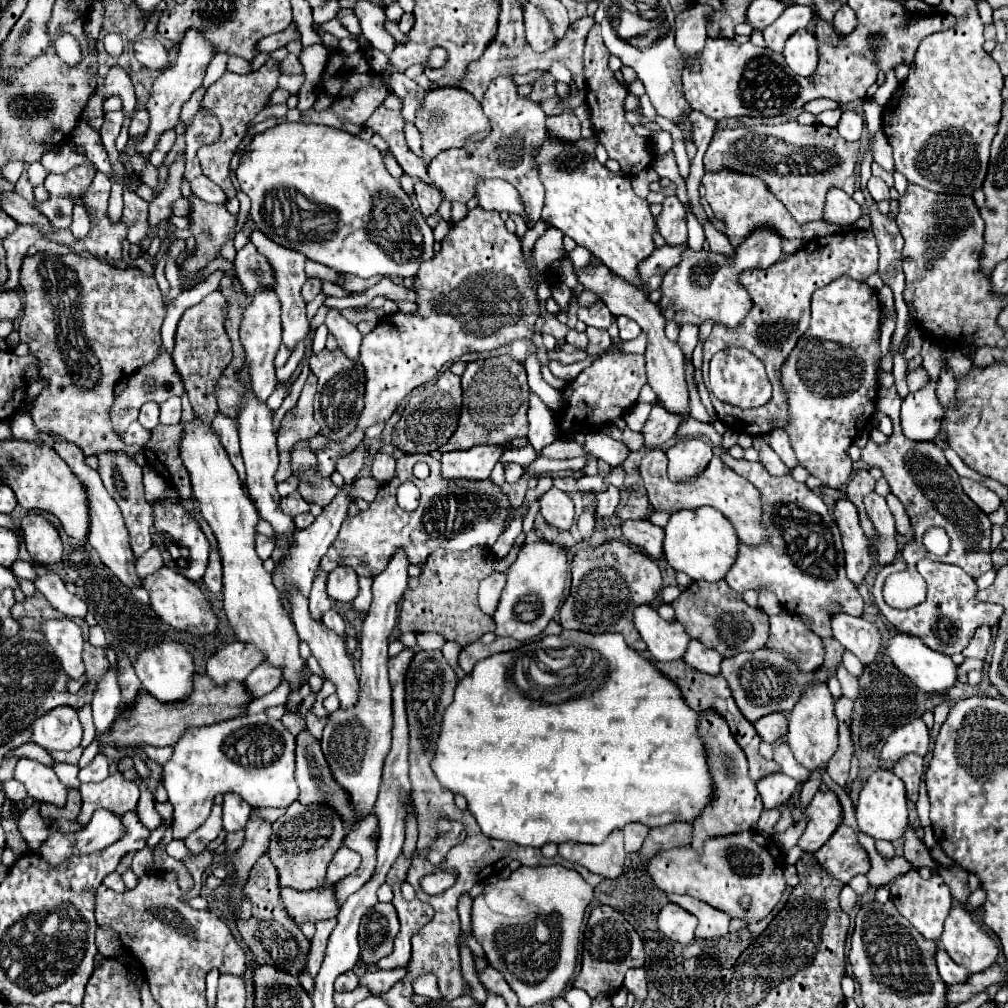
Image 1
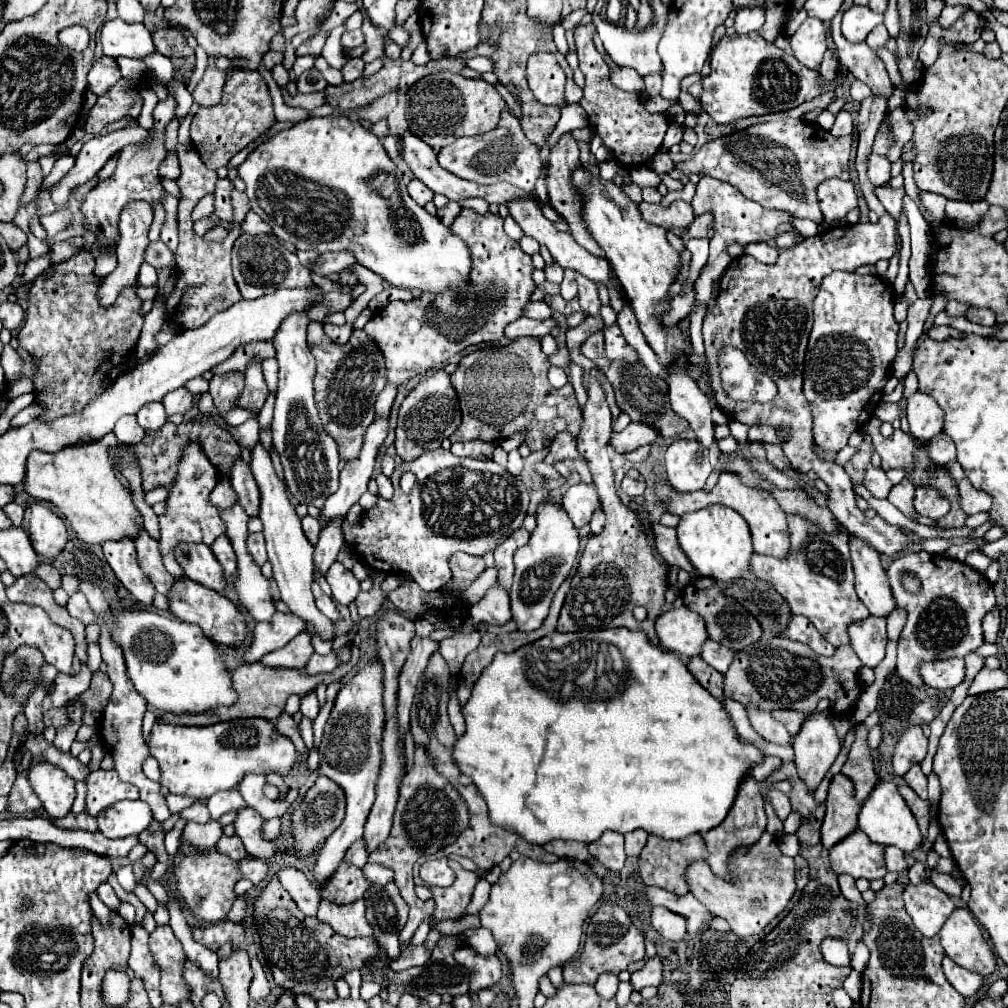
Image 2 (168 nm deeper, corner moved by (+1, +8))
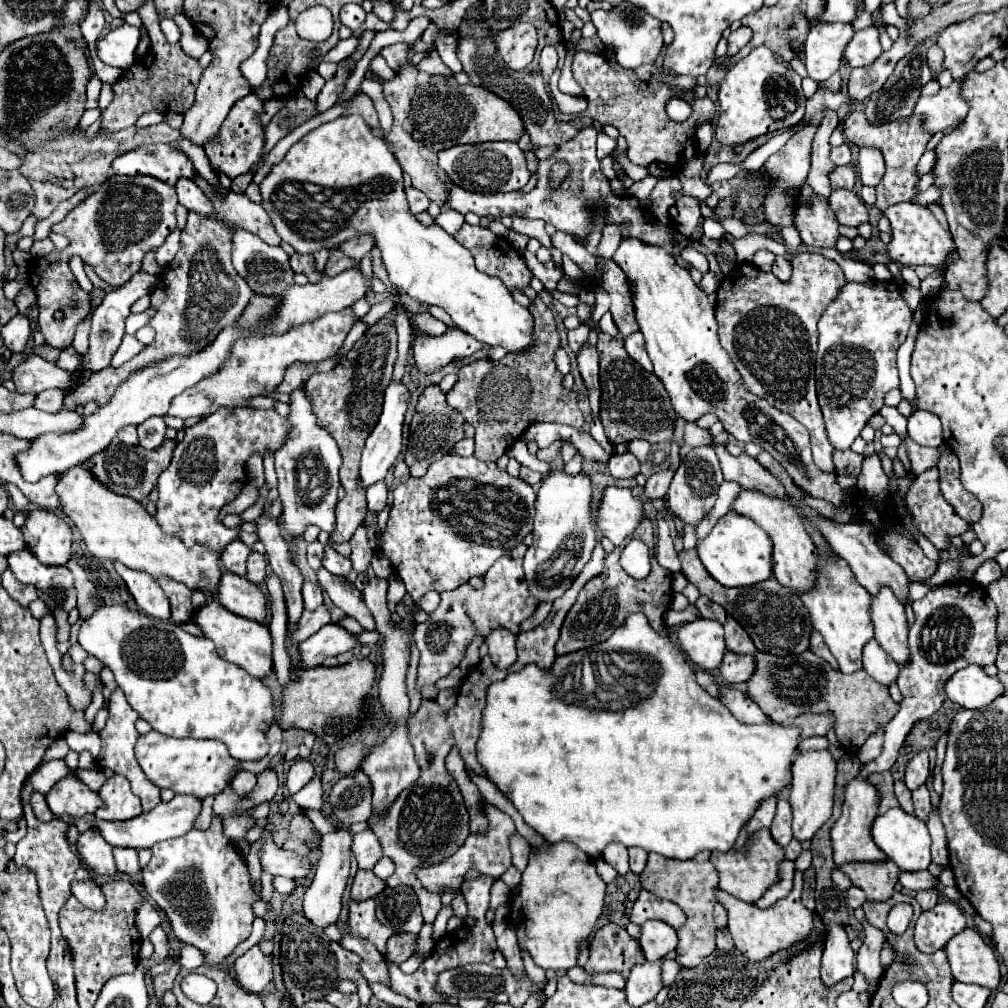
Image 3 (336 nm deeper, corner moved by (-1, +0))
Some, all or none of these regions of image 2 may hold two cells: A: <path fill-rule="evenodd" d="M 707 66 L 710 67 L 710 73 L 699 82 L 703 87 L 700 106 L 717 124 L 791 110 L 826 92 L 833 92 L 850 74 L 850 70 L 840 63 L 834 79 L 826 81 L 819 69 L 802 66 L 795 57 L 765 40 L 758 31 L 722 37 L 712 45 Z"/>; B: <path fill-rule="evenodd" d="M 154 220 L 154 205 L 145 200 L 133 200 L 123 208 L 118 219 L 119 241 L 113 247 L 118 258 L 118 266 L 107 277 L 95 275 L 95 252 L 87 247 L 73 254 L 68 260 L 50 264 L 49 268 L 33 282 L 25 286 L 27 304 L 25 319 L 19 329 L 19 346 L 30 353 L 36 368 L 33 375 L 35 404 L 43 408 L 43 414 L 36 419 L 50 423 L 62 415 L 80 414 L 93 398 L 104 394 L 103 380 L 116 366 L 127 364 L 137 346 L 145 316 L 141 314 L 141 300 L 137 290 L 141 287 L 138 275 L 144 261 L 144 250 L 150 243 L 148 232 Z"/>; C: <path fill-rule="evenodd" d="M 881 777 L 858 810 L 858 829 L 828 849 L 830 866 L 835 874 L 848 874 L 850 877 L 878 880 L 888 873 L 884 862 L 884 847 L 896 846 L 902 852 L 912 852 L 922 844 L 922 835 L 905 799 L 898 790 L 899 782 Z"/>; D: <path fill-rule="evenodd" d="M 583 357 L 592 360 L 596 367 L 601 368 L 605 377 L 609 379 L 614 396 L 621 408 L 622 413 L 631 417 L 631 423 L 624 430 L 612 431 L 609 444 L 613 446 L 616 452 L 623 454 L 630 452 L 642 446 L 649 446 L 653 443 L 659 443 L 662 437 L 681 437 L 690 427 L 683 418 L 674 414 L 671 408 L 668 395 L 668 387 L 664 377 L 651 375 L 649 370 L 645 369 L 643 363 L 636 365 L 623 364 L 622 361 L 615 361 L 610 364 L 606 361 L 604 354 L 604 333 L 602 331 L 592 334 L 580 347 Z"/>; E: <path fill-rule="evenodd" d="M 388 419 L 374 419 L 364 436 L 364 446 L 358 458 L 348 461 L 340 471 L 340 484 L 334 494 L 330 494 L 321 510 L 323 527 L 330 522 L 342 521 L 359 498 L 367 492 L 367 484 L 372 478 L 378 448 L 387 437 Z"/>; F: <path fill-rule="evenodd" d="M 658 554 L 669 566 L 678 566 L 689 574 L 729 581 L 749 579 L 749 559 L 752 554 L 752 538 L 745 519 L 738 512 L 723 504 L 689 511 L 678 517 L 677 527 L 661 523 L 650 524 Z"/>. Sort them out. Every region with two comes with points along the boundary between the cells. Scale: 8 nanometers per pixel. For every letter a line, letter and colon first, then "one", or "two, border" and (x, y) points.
A: one
B: two, border (104, 277), (97, 294), (98, 300), (104, 306), (112, 303), (124, 287), (137, 279)
C: two, border (858, 829), (873, 842), (883, 847)
D: two, border (632, 421), (643, 420), (650, 422), (661, 437)
E: one
F: two, border (675, 527), (677, 544), (688, 560), (694, 575)

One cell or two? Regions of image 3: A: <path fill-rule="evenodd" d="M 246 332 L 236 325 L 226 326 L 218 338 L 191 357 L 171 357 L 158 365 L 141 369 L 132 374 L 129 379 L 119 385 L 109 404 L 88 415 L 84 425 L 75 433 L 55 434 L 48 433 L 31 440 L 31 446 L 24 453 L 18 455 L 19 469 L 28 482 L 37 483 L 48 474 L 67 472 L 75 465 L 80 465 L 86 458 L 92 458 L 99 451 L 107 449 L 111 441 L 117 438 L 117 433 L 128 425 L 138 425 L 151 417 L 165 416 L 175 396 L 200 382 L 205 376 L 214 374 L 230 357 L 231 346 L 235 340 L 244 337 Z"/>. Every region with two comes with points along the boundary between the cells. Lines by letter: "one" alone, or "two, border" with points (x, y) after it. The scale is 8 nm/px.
A: one

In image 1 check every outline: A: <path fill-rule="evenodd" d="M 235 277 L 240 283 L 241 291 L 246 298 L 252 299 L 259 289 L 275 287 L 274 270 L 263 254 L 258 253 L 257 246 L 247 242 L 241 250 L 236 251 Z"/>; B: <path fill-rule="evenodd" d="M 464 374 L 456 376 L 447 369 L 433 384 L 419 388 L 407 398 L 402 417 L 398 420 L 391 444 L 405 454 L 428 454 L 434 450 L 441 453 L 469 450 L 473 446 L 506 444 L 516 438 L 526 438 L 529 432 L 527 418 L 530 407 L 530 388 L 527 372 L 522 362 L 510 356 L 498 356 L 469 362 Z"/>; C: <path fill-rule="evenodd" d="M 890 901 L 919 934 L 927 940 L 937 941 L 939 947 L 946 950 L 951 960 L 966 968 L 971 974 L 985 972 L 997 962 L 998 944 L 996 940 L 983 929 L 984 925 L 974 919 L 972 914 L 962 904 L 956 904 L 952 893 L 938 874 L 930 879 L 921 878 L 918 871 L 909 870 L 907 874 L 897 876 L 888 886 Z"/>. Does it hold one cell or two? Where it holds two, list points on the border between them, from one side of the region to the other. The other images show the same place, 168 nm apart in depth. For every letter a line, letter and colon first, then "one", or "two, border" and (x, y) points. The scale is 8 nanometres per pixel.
A: one
B: two, border (461, 377), (461, 405), (457, 427), (439, 449)
C: two, border (955, 903), (945, 917), (938, 941)

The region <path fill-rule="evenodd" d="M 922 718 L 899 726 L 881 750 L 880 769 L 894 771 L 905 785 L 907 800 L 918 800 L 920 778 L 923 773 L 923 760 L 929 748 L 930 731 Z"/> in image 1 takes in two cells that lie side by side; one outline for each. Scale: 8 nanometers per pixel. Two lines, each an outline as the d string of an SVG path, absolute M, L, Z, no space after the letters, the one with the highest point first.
M915 718L890 734L881 750L880 769L893 771L895 763L901 761L907 754L918 754L923 757L926 755L930 731L924 723L922 718Z
M907 754L901 761L895 763L893 771L903 785L905 785L905 794L907 800L913 803L918 800L918 790L920 786L920 778L923 773L923 756L918 754Z

